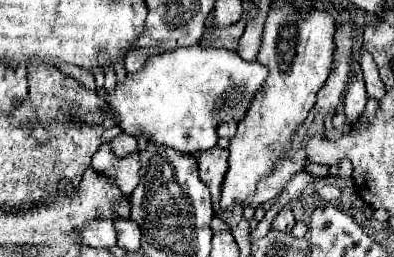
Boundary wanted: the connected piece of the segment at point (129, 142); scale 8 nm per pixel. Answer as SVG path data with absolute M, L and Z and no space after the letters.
M121 133L111 141L111 151L117 157L127 157L127 155L137 151L137 139L131 139L131 135Z

